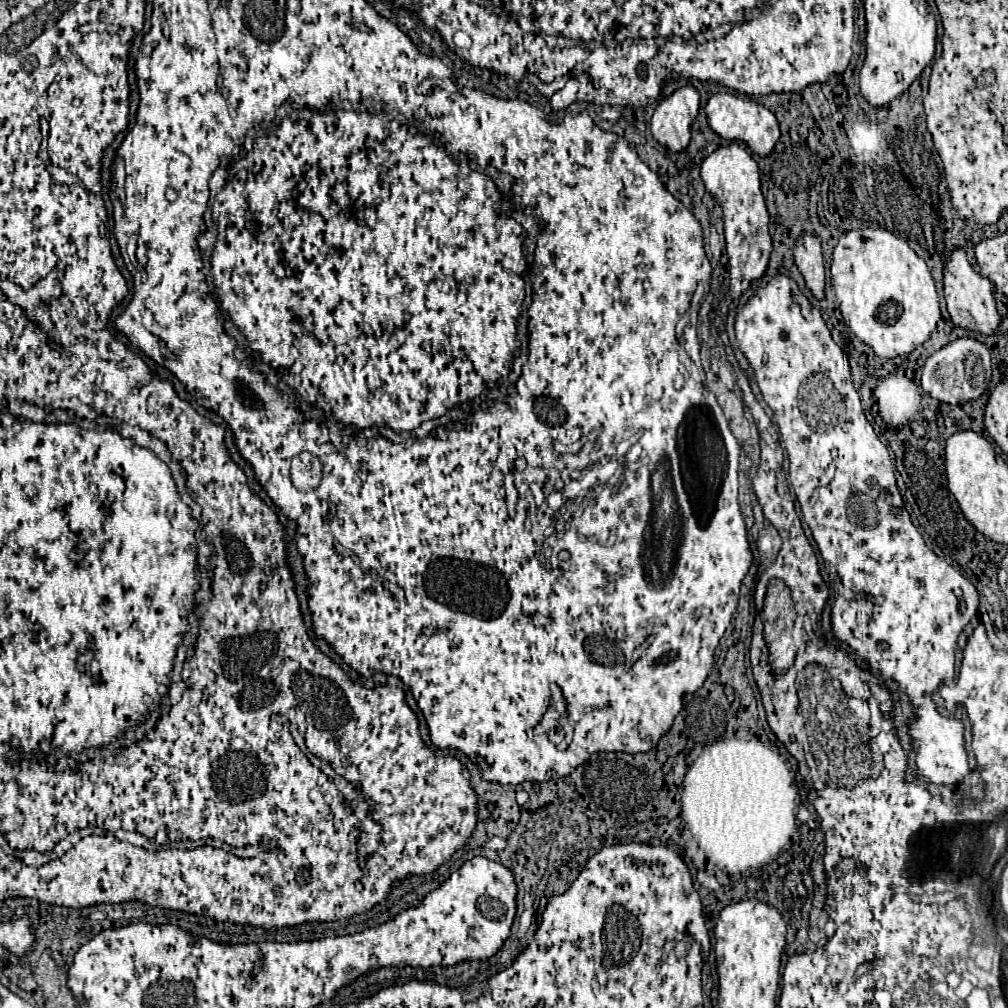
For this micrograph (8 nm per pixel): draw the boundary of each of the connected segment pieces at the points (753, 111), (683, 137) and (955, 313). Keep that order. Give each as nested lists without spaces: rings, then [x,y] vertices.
[[[715,93],[709,97],[707,105],[707,121],[709,127],[723,139],[729,141],[743,141],[747,143],[755,153],[759,155],[769,155],[775,147],[775,143],[779,141],[781,133],[779,133],[779,123],[775,119],[775,115],[761,103],[753,101],[747,95],[739,95],[739,93]]]
[[[693,85],[677,89],[665,97],[651,117],[653,137],[671,151],[681,151],[689,143],[689,127],[699,111],[699,93]]]
[[[955,249],[945,267],[943,267],[943,283],[945,283],[945,303],[949,317],[955,325],[963,329],[971,329],[977,333],[993,333],[1001,321],[995,299],[993,299],[993,285],[989,279],[981,277],[979,271],[975,271],[967,259],[965,249]]]

